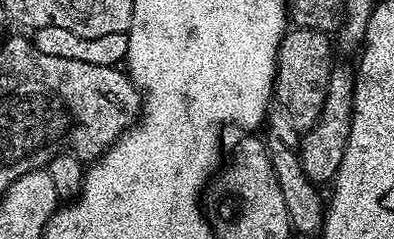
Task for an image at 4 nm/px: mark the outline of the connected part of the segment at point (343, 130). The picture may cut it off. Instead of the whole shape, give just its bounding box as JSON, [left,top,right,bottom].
[298,63,356,186]

